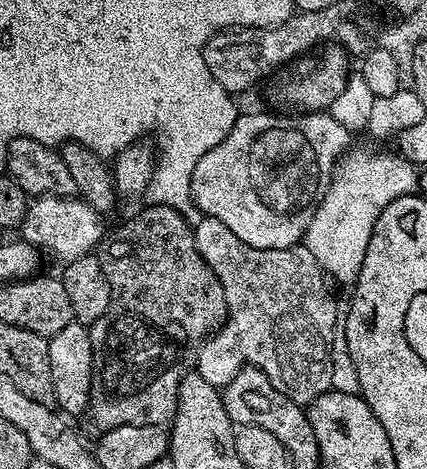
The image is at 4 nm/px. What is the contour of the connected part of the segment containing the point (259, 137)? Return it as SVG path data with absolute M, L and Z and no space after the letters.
M255 111L252 115L240 114L236 118L233 129L225 137L225 141L221 141L221 145L213 145L213 149L209 149L209 153L205 153L205 157L201 157L201 161L197 161L197 169L193 169L191 196L196 208L200 212L203 211L202 214L206 218L221 221L221 225L229 225L229 229L233 229L233 233L237 233L237 237L241 241L245 241L245 245L253 245L253 249L289 249L302 240L309 221L313 221L313 213L317 213L317 205L321 205L321 201L329 189L331 174L335 171L336 163L347 154L352 146L352 132L347 131L345 125L335 121L327 111L304 111L287 114L291 115L270 115L267 111Z

